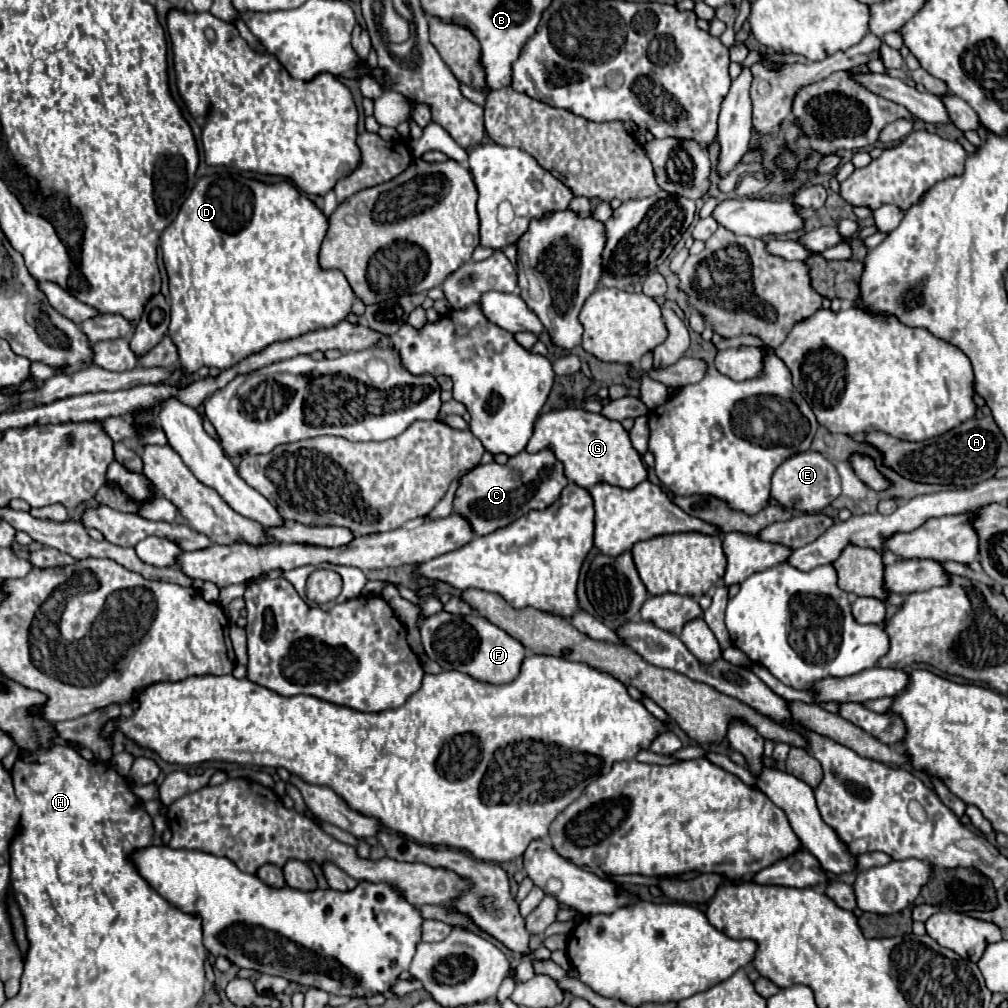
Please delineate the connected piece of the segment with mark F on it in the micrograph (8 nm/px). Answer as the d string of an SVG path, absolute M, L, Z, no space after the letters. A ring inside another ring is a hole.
M442 610L424 618L420 624L420 634L424 652L430 660L436 660L444 670L458 670L488 684L512 682L518 676L526 654L524 646L516 638L494 626L490 620L472 614L462 616Z

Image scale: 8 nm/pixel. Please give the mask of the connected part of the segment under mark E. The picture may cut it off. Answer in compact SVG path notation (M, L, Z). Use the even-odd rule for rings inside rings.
M802 452L786 458L778 470L772 474L772 498L782 502L784 508L788 510L798 510L798 512L820 512L824 510L834 498L840 496L840 476L834 468L832 462L828 462L820 452Z

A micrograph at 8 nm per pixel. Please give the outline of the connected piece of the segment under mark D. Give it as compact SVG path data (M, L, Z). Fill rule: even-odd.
M238 172L202 176L176 220L160 236L172 302L170 336L178 346L182 370L196 372L200 366L224 370L276 340L296 338L344 320L354 292L340 270L322 270L318 262L326 230L328 216L286 180L266 184Z

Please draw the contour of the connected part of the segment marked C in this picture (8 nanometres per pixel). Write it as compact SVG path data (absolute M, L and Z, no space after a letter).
M546 448L536 454L522 450L516 456L510 456L506 464L490 462L470 468L460 478L452 502L452 514L466 518L476 536L486 536L502 526L510 526L510 522L530 510L544 510L566 486L568 478L564 476L562 462L554 458L554 450Z

